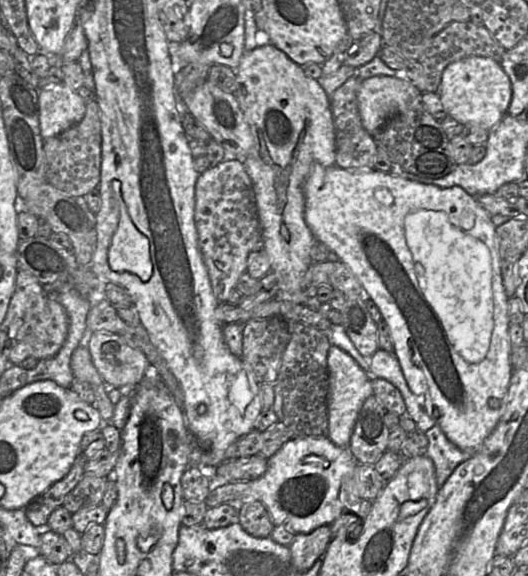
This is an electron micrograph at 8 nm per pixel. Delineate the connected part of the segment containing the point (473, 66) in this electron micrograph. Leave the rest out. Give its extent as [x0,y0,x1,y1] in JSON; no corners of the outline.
[438,56,512,131]

